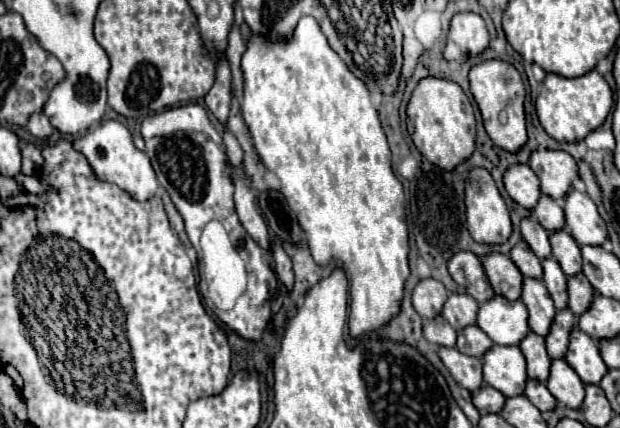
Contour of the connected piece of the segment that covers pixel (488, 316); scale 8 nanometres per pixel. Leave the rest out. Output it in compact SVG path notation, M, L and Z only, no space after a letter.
M493 296L483 302L477 312L477 326L501 346L511 346L521 342L529 332L527 310L521 300L509 302L501 296Z

